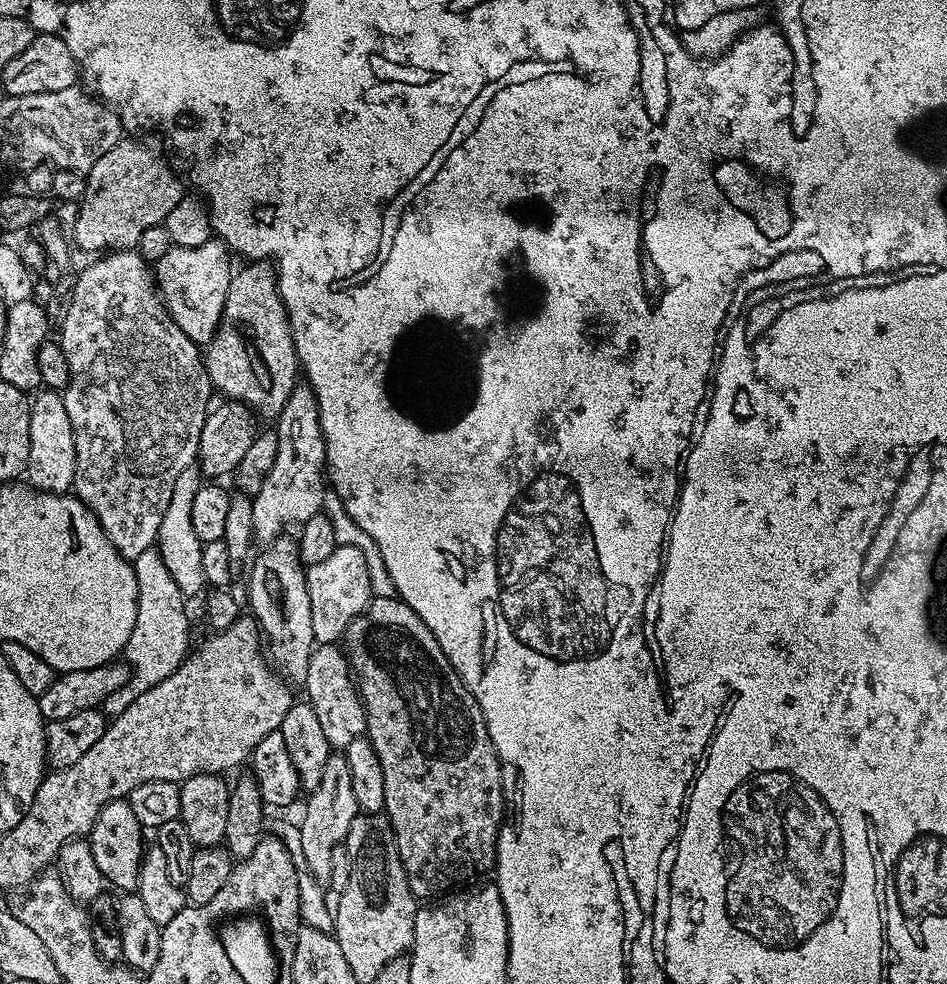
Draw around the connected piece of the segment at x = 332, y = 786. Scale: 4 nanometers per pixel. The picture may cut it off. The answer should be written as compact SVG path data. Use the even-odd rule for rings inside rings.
M332 754L322 770L318 787L311 789L308 805L304 808L304 821L299 821L302 834L303 853L309 870L321 882L331 878L334 850L348 839L348 831L358 815L356 808L356 788L352 785L353 765L344 754Z

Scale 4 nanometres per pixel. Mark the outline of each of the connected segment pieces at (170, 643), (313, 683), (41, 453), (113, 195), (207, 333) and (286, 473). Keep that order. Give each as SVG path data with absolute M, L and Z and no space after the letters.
M147 548L132 562L132 565L135 577L138 578L138 611L135 615L134 629L131 631L124 651L125 661L131 670L127 683L112 695L108 695L102 703L103 711L110 716L120 715L126 706L130 706L146 690L152 689L165 678L170 678L170 674L174 674L174 670L178 670L178 666L190 652L190 647L188 648L188 616L184 613L186 597L182 590L178 590L178 582L174 582L170 578L170 570L166 570L166 562L162 562L159 549Z
M336 644L313 647L302 688L308 691L307 703L317 714L319 725L333 749L344 750L350 742L365 735L364 701L357 691L358 685L347 655Z
M40 390L32 400L30 414L30 462L26 480L39 492L64 494L76 483L76 447L70 414L66 414L63 395L56 390Z
M121 139L94 166L84 181L84 194L78 204L77 220L70 229L71 239L84 252L100 254L105 250L132 250L139 245L143 232L163 225L186 191L176 181L168 164L148 144Z
M216 238L193 248L172 246L169 249L154 264L158 273L158 295L180 332L189 336L198 346L207 345L220 325L228 287L234 275L234 267L228 261L230 253Z
M297 383L290 394L282 414L275 421L274 431L278 438L278 454L274 466L264 475L259 490L251 497L253 508L253 537L267 546L279 536L285 535L291 524L303 526L325 507L326 457L324 435L320 425L318 402L307 383Z

